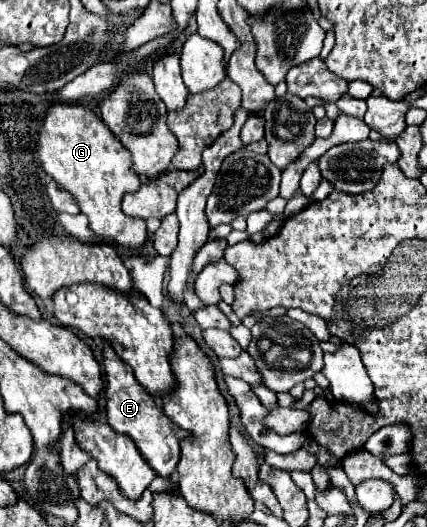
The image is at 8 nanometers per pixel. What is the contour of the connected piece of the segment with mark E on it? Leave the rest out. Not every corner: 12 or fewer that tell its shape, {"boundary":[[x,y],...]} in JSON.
{"boundary":[[104,344],[106,418],[158,476],[180,462],[176,428]]}

